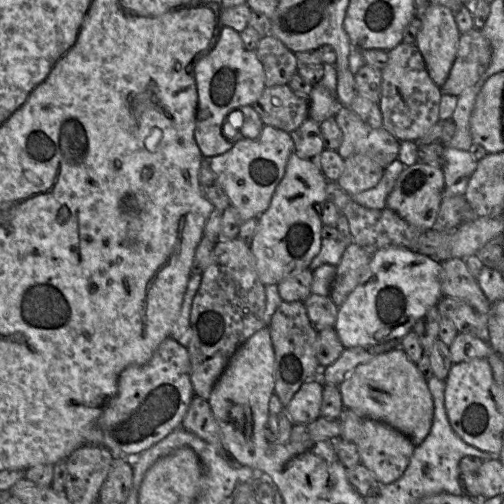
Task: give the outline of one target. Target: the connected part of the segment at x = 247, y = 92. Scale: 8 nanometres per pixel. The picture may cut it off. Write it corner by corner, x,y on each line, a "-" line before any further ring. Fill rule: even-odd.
222,27
216,44
195,65
194,77
198,94
194,138
202,156
211,158
227,152
235,143
226,137
223,124
230,112
259,99
266,88
265,75
255,50
246,50
234,29

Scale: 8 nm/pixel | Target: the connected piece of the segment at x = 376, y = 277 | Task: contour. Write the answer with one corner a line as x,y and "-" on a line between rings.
385,247
371,256
359,283
338,307
333,328
345,349
400,341
441,298
441,262
413,250

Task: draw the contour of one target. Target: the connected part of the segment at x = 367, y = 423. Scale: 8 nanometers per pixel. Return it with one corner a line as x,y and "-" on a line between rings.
362,418
359,436
354,443
358,448
360,464
381,484
393,483
403,475
416,448
412,440
400,431
370,418

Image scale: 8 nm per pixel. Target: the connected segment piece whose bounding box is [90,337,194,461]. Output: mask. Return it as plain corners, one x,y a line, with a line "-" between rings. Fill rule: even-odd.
167,337
155,350
152,357
148,362
142,365
131,365
128,366
126,369
124,369
121,374
118,377
118,391
116,396
108,403
108,405
103,410
102,414
98,418
95,427
90,432
90,443
93,445
99,445
102,447
107,448
112,452
114,455
114,461
115,456
126,456
126,457
132,457
135,458
145,450
149,449
151,446
165,438
167,435
169,435
172,431
179,428
181,426
182,420
188,410
188,407
190,405
190,402
192,398
194,397
193,388
190,381
190,360
189,360
189,354
187,348
180,345
178,342
176,342
171,337

